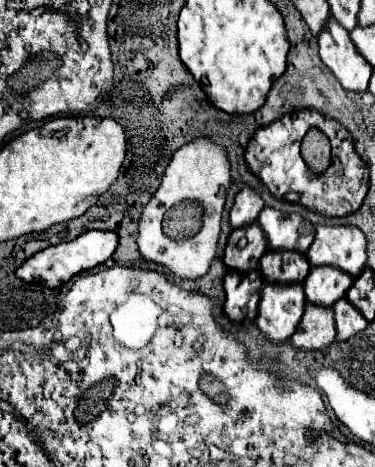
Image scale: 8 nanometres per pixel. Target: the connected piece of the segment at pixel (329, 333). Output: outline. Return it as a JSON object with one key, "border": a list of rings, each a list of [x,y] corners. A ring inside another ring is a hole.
{"border":[[[306,307],[300,327],[292,335],[290,343],[296,349],[306,351],[318,351],[328,347],[334,341],[336,329],[334,329],[334,315],[332,309],[326,307]]]}

